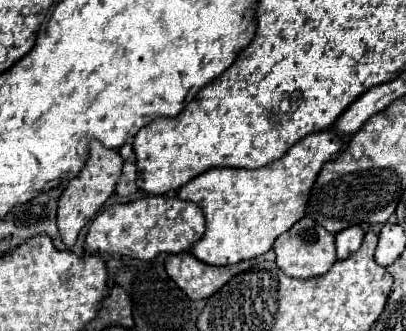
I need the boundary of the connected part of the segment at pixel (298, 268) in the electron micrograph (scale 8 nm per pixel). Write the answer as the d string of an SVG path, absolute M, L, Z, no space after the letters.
M308 216L302 218L302 220L298 220L296 226L292 226L290 230L286 230L284 234L280 234L276 238L274 252L276 252L276 264L278 264L278 268L286 276L294 276L294 278L314 278L314 276L322 276L338 260L336 258L336 248L334 248L334 234L322 230L322 226L318 226Z

